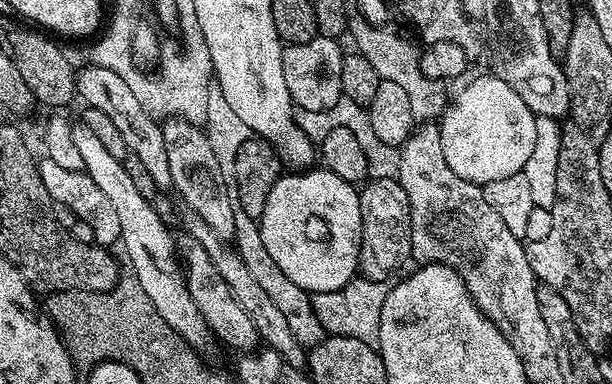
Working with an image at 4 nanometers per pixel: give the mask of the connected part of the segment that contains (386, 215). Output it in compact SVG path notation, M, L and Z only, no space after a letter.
M393 178L368 180L359 194L363 234L359 273L368 281L387 281L394 278L399 268L411 257L411 208L405 187Z

